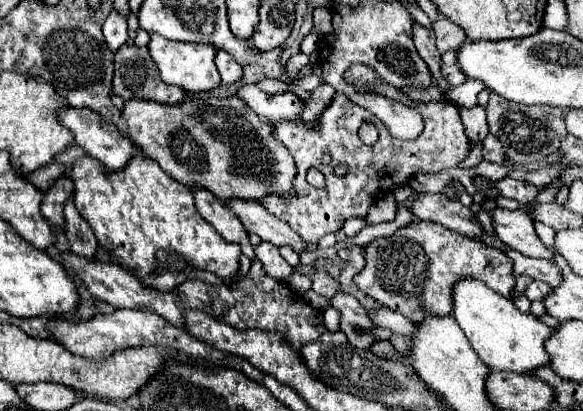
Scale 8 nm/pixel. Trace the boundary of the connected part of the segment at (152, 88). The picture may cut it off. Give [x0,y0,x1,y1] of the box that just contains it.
[113,45,185,105]

